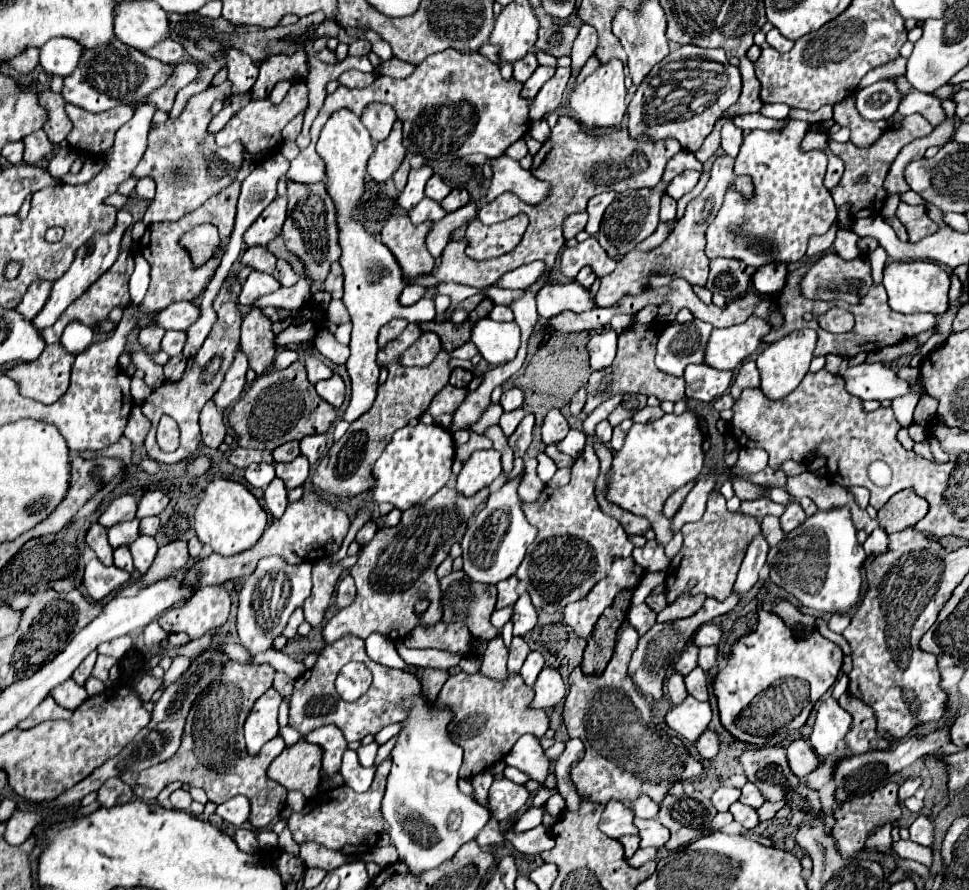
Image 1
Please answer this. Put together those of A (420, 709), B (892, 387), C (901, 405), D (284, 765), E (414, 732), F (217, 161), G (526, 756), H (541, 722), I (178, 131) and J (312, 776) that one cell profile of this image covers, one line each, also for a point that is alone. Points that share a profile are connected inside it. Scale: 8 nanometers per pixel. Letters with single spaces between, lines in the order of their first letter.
A E
B
C
D J
F I
G
H

